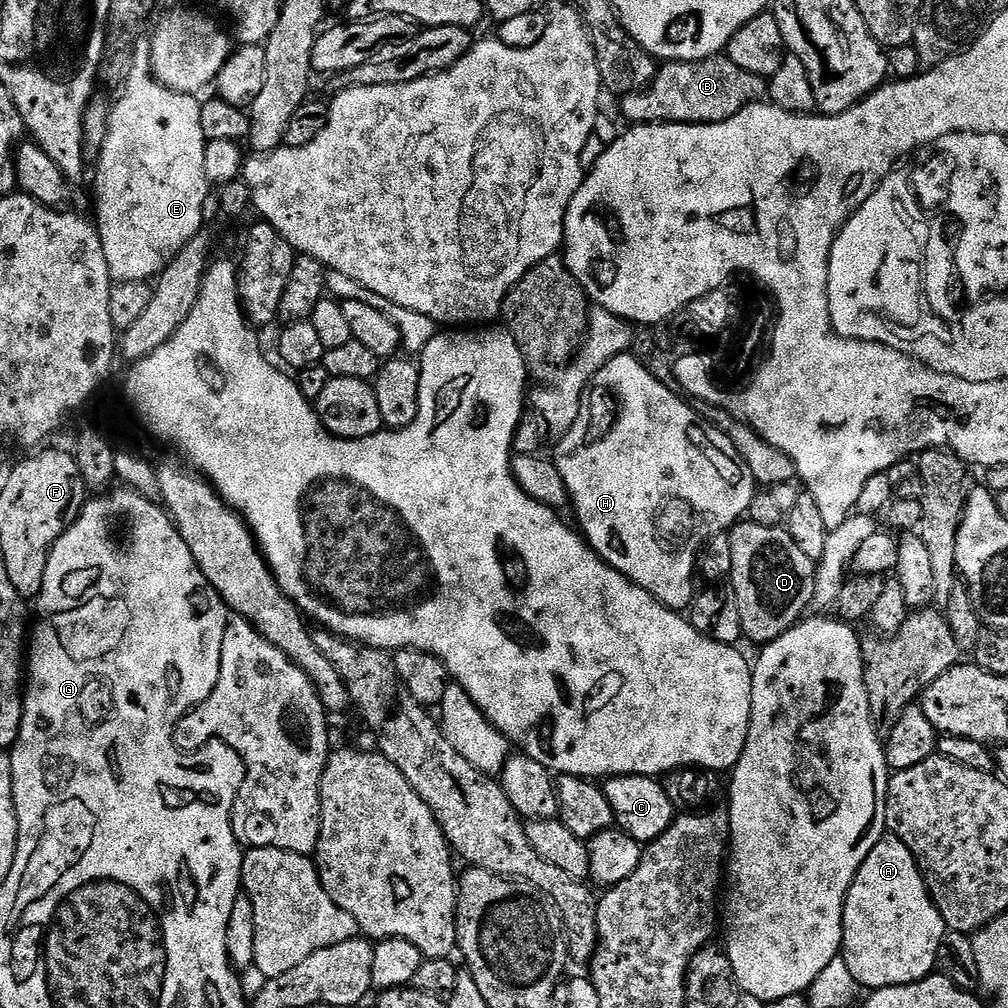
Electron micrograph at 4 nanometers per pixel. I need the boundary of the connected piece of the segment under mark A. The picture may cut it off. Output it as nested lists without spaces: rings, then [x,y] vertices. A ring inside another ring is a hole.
[[[885,834],[866,854],[844,899],[842,959],[861,989],[902,987],[933,975],[946,929],[932,901],[914,854],[901,840]]]

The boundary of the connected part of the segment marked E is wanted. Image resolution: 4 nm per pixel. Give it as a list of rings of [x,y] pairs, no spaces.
[[[137,43],[134,48],[135,51],[136,61],[133,62],[132,69],[128,72],[128,81],[124,84],[124,93],[111,105],[106,142],[98,157],[100,165],[96,168],[96,216],[94,215],[94,223],[100,232],[100,241],[104,247],[106,262],[110,266],[110,274],[116,284],[138,282],[139,280],[151,281],[153,278],[159,277],[169,260],[180,251],[180,248],[186,246],[186,242],[193,240],[205,227],[204,207],[208,204],[208,191],[210,191],[210,185],[206,178],[206,141],[202,134],[202,122],[200,121],[201,101],[195,95],[175,92],[164,84],[157,82],[156,77],[152,74],[150,48],[147,43]]]

